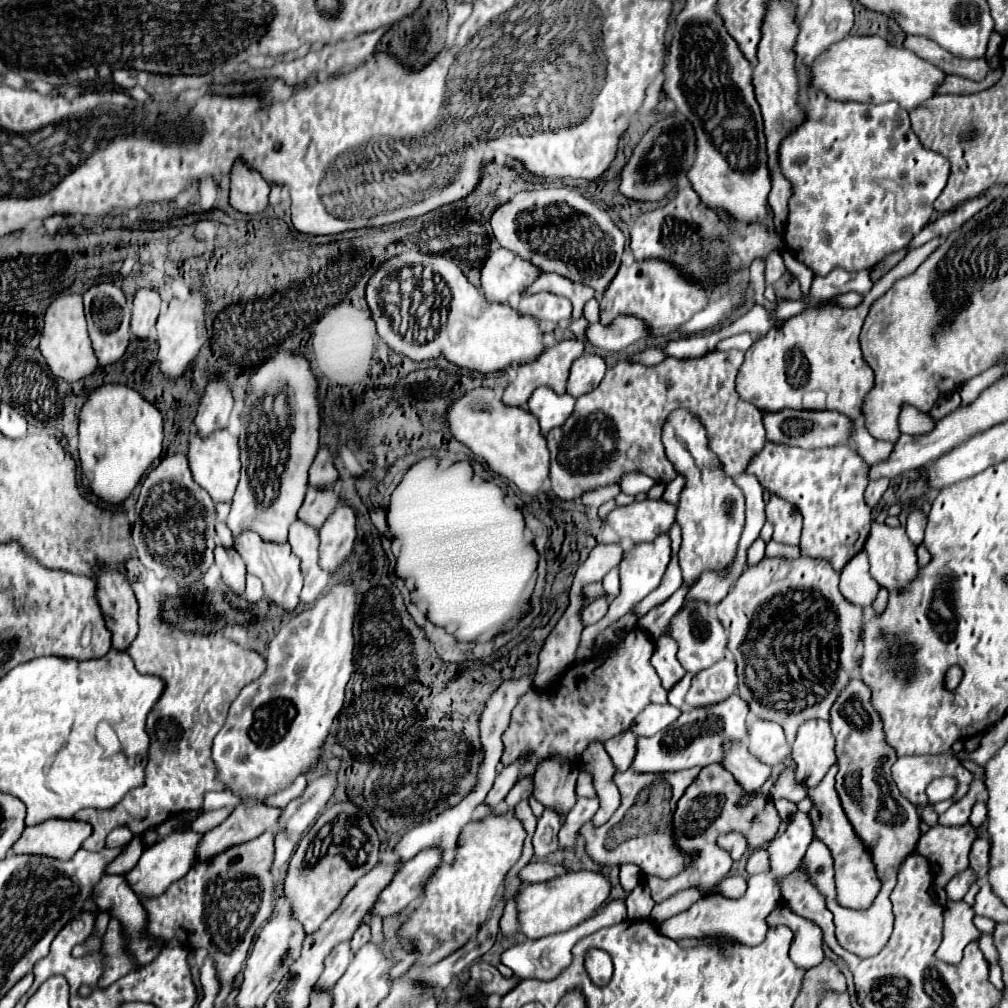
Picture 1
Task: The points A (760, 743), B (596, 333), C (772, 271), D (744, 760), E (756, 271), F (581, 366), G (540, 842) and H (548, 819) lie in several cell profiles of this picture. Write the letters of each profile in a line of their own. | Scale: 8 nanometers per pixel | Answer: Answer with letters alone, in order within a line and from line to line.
A
B
C
D
E
F
G H

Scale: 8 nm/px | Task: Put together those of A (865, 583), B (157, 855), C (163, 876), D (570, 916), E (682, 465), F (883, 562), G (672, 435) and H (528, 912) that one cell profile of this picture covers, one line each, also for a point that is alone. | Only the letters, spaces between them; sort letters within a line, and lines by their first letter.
A
B C
D H
E G
F

